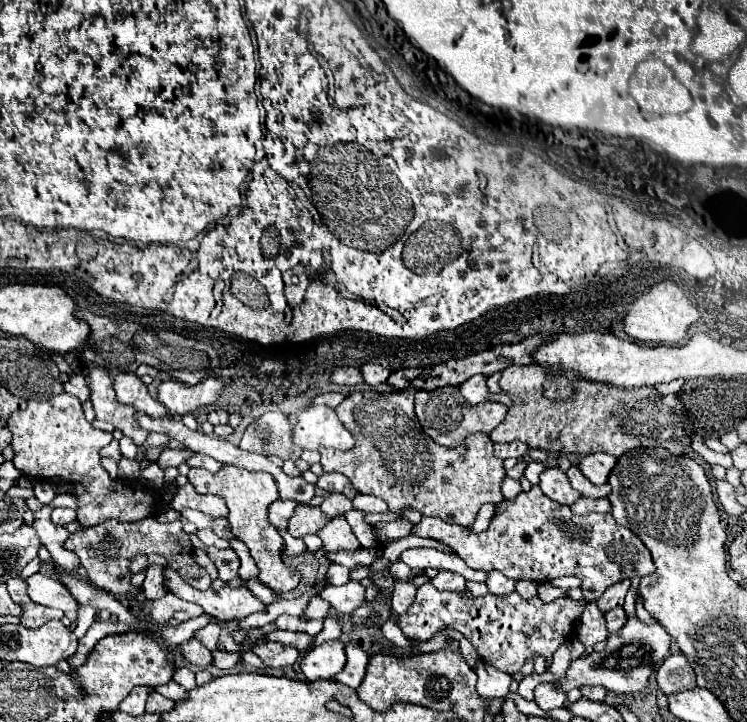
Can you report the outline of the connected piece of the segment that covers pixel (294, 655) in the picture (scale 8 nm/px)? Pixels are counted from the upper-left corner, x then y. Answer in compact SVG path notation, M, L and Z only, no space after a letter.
M273 641L253 645L251 651L255 651L267 667L287 667L299 659L299 651L295 647L283 645L283 643L273 643Z

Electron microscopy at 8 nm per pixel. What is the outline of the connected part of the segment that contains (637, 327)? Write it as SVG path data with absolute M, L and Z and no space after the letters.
M661 281L647 295L631 303L631 309L623 321L625 323L623 331L635 341L653 343L653 345L677 345L685 339L687 329L699 319L701 319L699 311L691 305L685 293L673 281Z

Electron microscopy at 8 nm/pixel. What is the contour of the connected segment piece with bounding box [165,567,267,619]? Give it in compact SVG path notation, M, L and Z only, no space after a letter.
M165 567L165 585L177 597L197 603L215 619L243 619L251 613L265 613L267 605L255 597L245 585L231 589L225 581L215 579L207 591L187 585L177 571Z

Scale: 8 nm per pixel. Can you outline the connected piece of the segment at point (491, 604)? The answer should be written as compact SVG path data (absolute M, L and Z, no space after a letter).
M425 583L417 589L413 605L399 617L399 627L409 639L419 643L427 643L435 633L447 627L457 629L477 647L483 661L513 675L521 669L523 661L531 659L535 653L543 655L547 665L551 665L553 653L571 637L571 627L583 613L583 605L583 601L573 601L569 597L559 597L551 603L543 603L541 599L525 601L519 593L511 593L507 597L487 595L463 601L457 593L437 591L431 583Z

